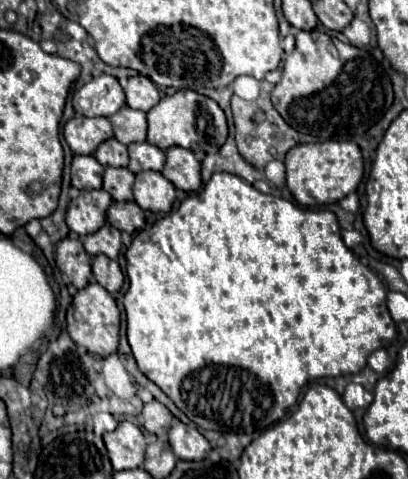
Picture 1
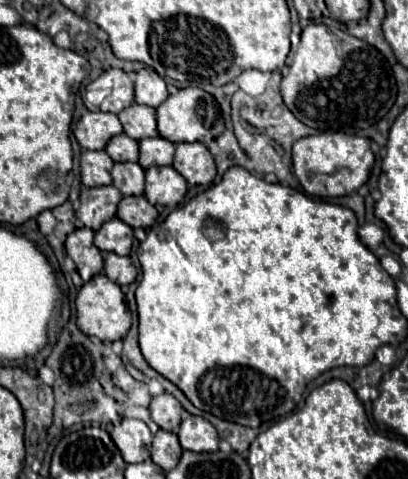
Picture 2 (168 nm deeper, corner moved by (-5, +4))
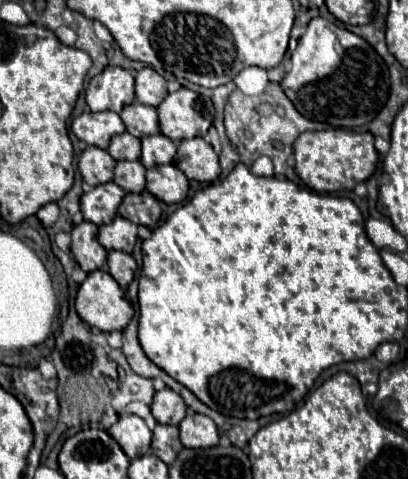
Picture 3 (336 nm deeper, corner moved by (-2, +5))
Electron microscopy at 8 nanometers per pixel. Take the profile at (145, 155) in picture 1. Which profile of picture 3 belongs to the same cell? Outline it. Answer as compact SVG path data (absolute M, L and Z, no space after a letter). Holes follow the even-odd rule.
M152 134L142 138L142 156L140 162L146 168L158 166L158 164L170 164L176 156L176 144L164 136L164 134Z

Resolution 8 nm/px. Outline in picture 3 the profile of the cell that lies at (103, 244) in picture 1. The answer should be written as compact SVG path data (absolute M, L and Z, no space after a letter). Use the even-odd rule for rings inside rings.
M116 216L114 222L100 226L98 242L106 250L120 250L120 252L132 254L138 242L138 226L122 216Z

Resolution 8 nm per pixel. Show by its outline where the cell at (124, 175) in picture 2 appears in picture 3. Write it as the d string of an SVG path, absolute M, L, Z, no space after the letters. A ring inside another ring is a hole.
M120 160L116 164L114 170L114 182L124 188L126 192L142 192L146 188L146 180L144 180L146 168L136 160L136 162L128 162L128 160Z

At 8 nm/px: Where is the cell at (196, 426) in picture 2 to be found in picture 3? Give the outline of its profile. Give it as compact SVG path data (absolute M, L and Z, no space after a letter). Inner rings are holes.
M190 414L180 422L180 440L186 448L210 448L218 444L218 428L204 414Z

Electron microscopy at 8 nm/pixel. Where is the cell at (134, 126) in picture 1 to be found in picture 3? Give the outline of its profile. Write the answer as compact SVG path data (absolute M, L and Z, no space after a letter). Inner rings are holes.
M132 102L130 106L126 106L120 112L120 116L122 116L122 122L124 122L126 130L132 136L136 136L136 138L160 132L160 128L158 128L158 114L156 114L154 106Z

